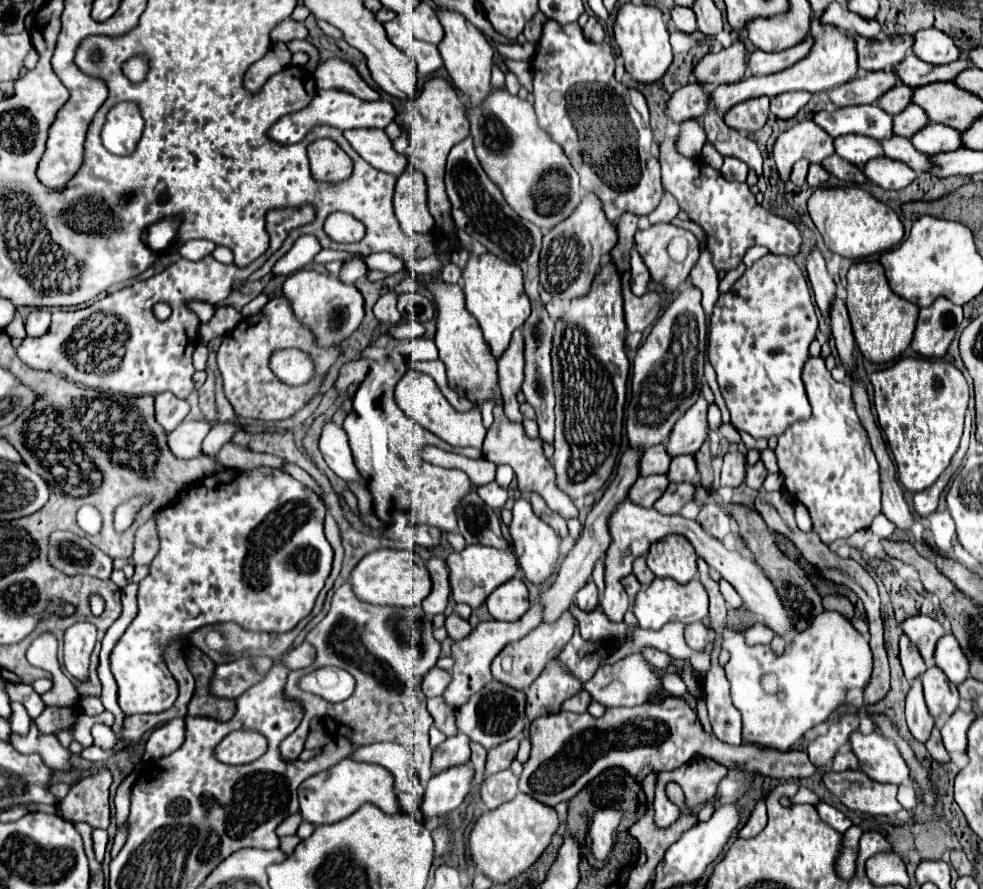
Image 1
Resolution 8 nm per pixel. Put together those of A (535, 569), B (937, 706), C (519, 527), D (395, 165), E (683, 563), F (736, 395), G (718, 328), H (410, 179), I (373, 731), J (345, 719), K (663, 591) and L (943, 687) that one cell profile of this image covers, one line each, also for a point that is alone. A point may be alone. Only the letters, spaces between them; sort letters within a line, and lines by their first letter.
A C
B L
D
E
F G
H
I J
K

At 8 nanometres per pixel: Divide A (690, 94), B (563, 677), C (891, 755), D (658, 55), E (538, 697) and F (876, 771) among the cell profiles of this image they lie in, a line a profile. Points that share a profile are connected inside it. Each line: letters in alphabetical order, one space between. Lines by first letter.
A
B E
C F
D

